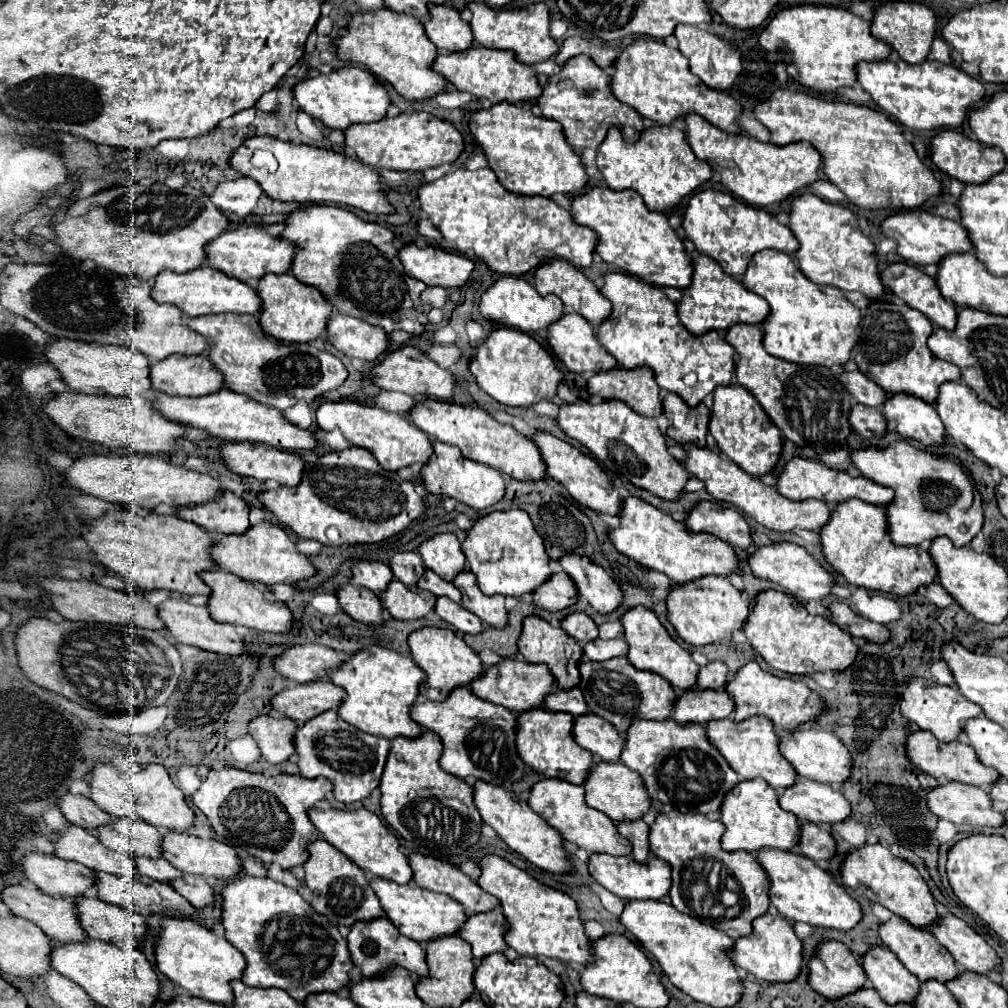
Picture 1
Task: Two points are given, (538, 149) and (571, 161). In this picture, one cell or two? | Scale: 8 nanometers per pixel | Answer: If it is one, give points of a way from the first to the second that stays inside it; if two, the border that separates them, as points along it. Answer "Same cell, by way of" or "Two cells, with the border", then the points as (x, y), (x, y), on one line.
Same cell, by way of (556, 140)

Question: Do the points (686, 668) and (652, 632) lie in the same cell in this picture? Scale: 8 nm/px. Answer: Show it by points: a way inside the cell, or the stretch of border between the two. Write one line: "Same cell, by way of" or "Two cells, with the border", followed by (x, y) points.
Same cell, by way of (670, 672), (650, 645)

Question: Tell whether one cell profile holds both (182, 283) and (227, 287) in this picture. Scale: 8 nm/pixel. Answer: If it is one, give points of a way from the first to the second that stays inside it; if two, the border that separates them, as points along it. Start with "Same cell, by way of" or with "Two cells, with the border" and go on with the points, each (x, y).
Same cell, by way of (227, 286)

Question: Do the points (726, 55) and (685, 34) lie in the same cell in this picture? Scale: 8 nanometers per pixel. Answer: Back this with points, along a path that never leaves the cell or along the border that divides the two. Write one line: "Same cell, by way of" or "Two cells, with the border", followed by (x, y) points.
Same cell, by way of (724, 50), (690, 30)

